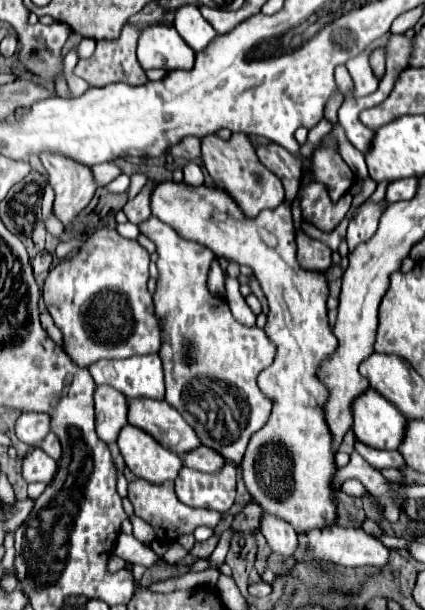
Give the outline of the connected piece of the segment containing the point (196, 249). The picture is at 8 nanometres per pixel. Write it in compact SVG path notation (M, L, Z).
M156 216L138 224L140 234L148 236L156 244L158 252L158 288L154 294L156 316L162 324L162 348L160 358L164 362L164 378L166 378L166 402L174 406L182 418L192 426L200 442L212 450L216 450L224 460L240 466L242 456L246 452L246 444L254 432L258 432L270 418L272 402L256 384L258 374L272 364L274 344L266 340L266 334L260 328L248 328L234 320L228 304L216 296L212 296L206 288L206 276L210 264L214 260L214 252L202 244L180 238L168 224L160 222Z

